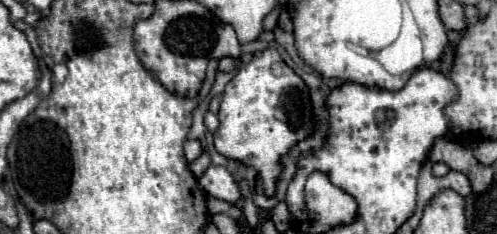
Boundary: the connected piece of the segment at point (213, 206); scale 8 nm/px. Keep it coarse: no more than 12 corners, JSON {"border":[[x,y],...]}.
{"border":[[212,196],[206,198],[210,216],[220,212],[230,212],[232,204],[216,200]]}

